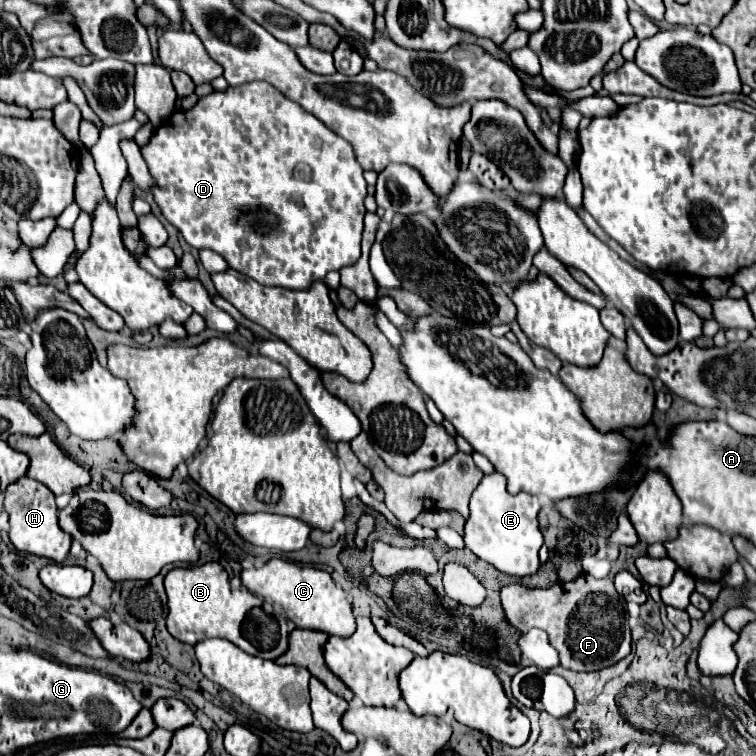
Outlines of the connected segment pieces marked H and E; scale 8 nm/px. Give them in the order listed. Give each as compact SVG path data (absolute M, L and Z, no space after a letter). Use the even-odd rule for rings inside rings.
M30 477L18 479L16 483L8 485L8 489L6 489L4 509L10 515L10 541L18 551L40 555L40 557L52 559L56 563L62 563L66 559L72 537L68 537L58 527L58 509L54 503L54 493L46 485L30 479Z
M498 471L484 475L480 485L470 497L470 517L464 525L466 547L482 561L494 565L498 571L524 577L538 571L538 551L544 543L538 527L540 499L536 495L518 493L510 495L506 489L506 477Z

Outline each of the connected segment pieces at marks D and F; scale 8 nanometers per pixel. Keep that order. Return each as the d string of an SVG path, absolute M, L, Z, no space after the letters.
M252 81L240 87L228 87L226 91L214 91L200 99L190 111L174 111L168 121L164 121L154 131L150 143L142 147L142 155L158 185L154 189L154 199L160 205L164 217L182 233L186 243L196 249L216 251L226 259L232 269L248 275L250 279L256 279L260 285L282 289L308 289L314 281L322 281L328 271L338 271L340 267L352 265L360 257L360 239L366 215L366 181L362 177L362 167L356 161L354 147L346 139L340 139L340 135L330 131L314 115L304 111L300 105L284 99L284 95L266 81Z
M582 573L574 581L556 583L548 589L530 589L524 585L506 585L502 587L502 607L506 619L512 627L522 633L528 633L532 627L540 627L548 633L552 645L560 651L560 665L572 671L598 671L618 663L630 653L630 627L626 615L626 601L616 593L612 579L594 579L592 575Z

